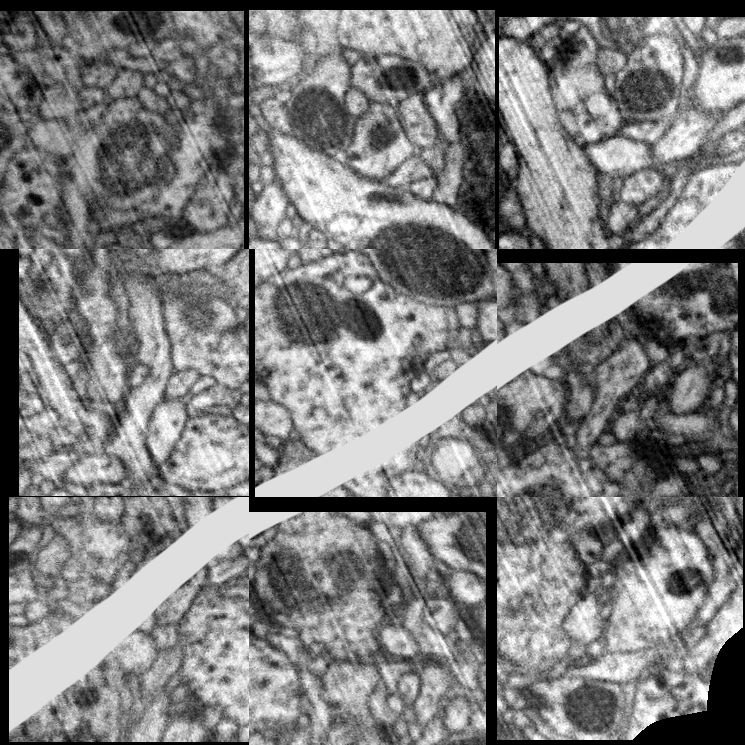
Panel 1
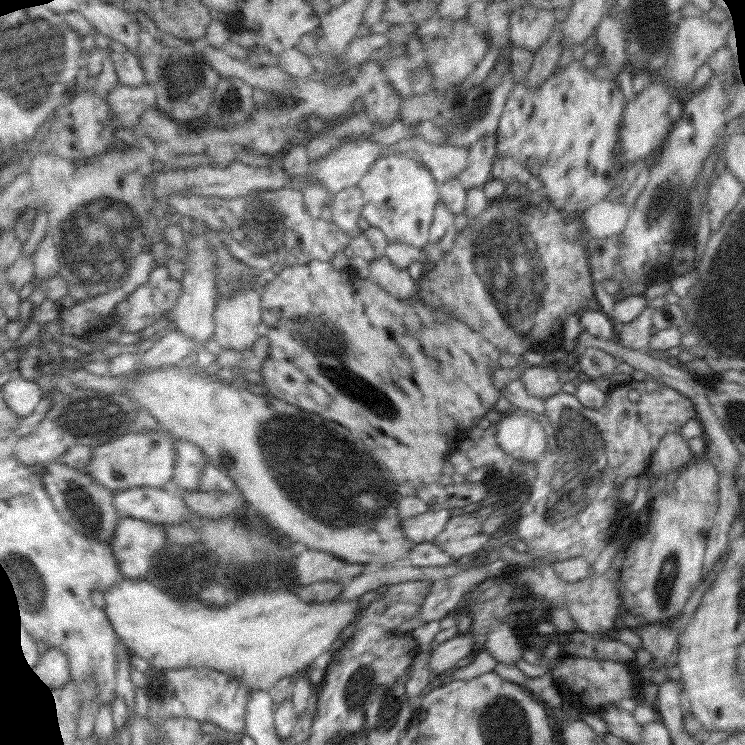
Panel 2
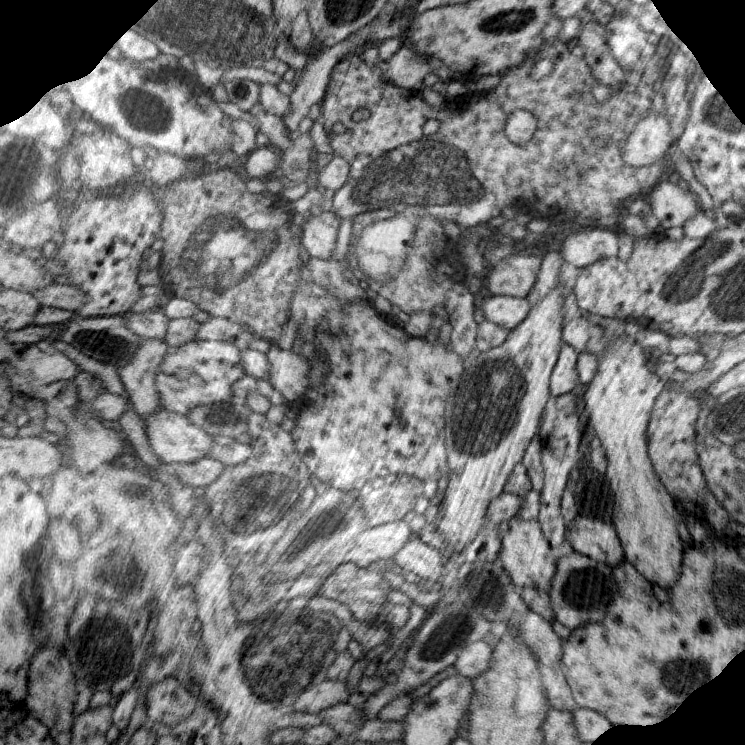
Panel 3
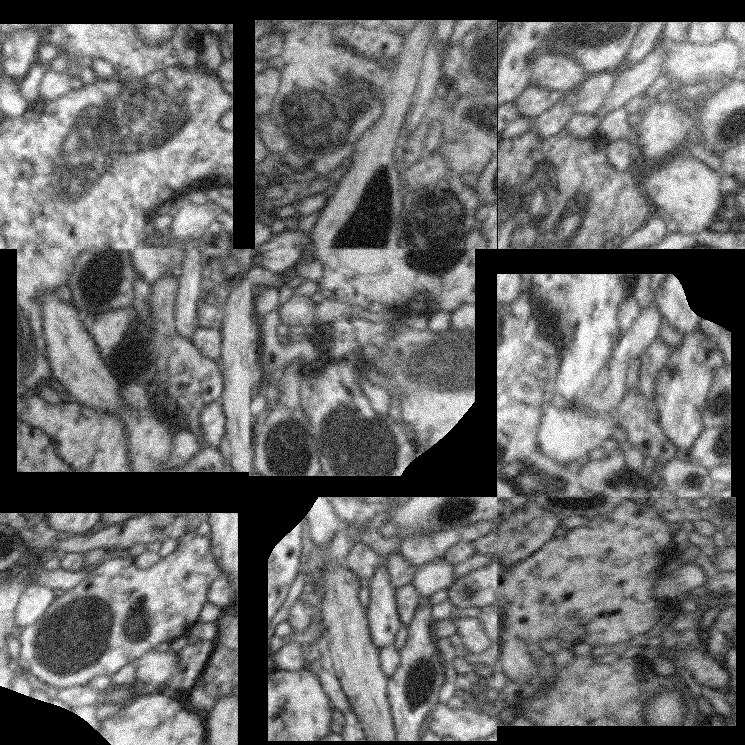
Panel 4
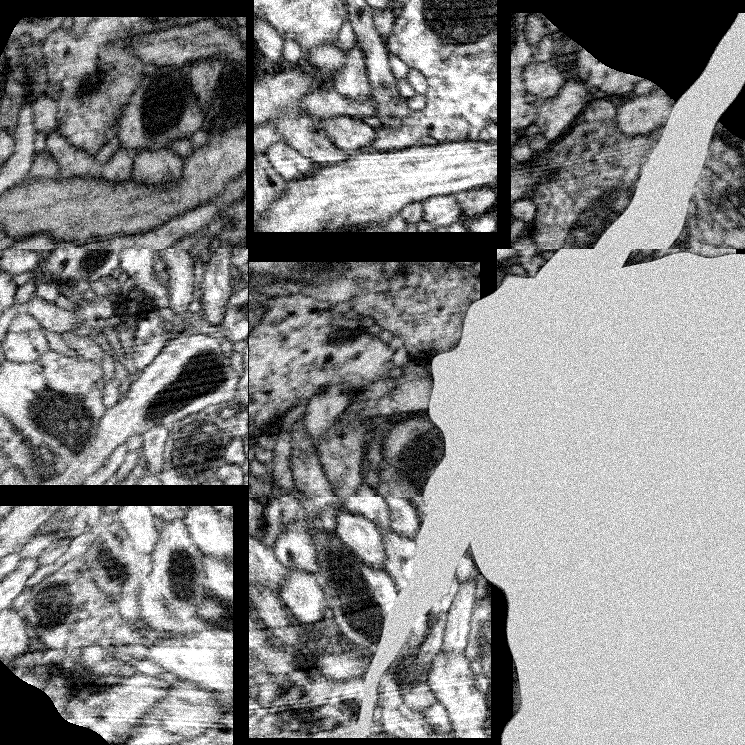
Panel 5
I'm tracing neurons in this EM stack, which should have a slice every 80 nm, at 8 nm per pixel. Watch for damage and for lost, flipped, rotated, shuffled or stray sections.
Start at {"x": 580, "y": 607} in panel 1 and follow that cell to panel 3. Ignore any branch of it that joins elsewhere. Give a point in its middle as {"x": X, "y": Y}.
{"x": 407, "y": 68}

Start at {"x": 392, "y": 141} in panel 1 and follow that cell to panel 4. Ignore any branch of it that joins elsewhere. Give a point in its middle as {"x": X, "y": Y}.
{"x": 152, "y": 257}

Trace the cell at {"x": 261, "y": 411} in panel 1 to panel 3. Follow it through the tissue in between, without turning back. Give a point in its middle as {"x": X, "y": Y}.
{"x": 289, "y": 375}

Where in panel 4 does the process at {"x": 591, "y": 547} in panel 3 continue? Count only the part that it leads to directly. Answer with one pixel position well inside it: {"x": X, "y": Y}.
{"x": 107, "y": 332}

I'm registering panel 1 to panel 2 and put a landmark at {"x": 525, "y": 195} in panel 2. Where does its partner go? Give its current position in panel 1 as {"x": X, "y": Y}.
{"x": 262, "y": 617}

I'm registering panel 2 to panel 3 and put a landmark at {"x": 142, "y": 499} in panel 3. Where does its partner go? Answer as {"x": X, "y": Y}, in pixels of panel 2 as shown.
{"x": 277, "y": 135}

